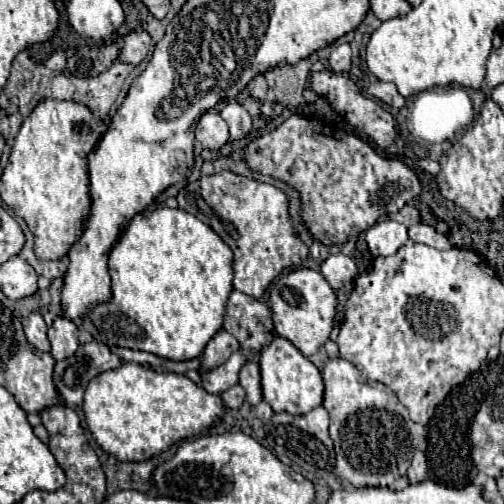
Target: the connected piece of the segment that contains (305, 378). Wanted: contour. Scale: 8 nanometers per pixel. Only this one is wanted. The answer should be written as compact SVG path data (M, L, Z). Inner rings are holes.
M276 336L268 348L260 354L260 374L262 374L262 394L274 412L306 414L314 406L322 404L324 384L320 370L286 338Z

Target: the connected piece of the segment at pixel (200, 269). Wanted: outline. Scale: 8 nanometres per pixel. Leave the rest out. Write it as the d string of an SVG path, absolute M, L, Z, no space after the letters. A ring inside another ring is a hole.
M162 206L162 208L156 208L154 212L150 214L138 214L134 216L134 220L130 222L130 226L122 232L120 240L114 244L112 248L112 254L110 254L110 276L112 276L112 298L106 302L106 304L98 304L92 312L88 312L82 320L82 328L96 340L96 342L102 342L102 344L108 344L108 346L122 346L122 348L130 348L130 350L144 350L144 352L150 352L150 354L156 354L160 358L168 358L168 360L192 360L192 358L198 358L206 344L212 340L212 336L222 330L222 324L224 324L224 312L226 312L226 302L228 302L228 296L232 292L232 250L230 246L208 226L204 224L202 220L198 220L196 216L184 212L182 208L168 208L168 206Z

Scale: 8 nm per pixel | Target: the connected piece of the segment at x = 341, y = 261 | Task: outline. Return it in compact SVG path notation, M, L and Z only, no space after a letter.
M342 252L338 254L332 254L328 256L324 262L322 262L322 276L326 278L326 282L338 290L346 284L350 284L358 274L358 268L356 268L356 262L350 258L350 256L344 256Z

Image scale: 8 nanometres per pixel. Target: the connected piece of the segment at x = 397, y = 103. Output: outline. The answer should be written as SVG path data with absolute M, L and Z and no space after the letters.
M374 82L374 84L370 84L368 92L370 92L372 96L380 98L382 102L394 106L394 108L402 108L402 106L406 104L406 98L404 98L402 94L398 94L396 86L390 84L390 82Z

